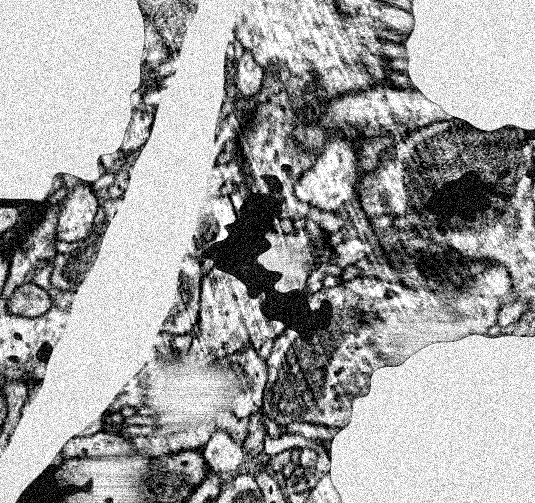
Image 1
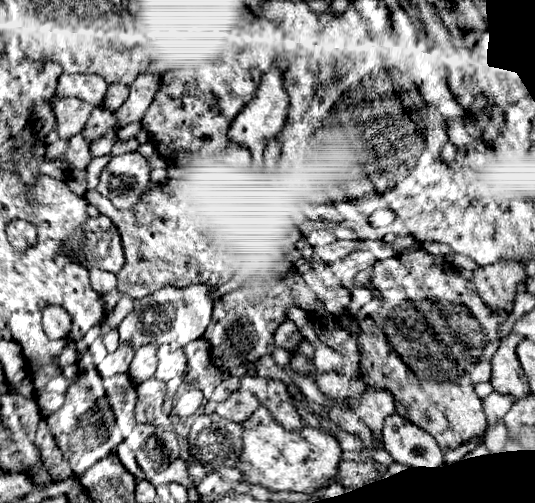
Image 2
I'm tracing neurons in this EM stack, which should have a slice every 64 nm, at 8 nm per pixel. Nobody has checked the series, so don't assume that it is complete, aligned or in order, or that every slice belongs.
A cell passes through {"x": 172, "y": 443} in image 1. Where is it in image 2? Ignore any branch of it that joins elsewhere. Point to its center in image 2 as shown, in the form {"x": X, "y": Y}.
{"x": 120, "y": 361}

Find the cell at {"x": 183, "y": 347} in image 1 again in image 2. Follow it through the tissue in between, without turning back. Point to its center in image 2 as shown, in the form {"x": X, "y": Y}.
{"x": 102, "y": 282}

